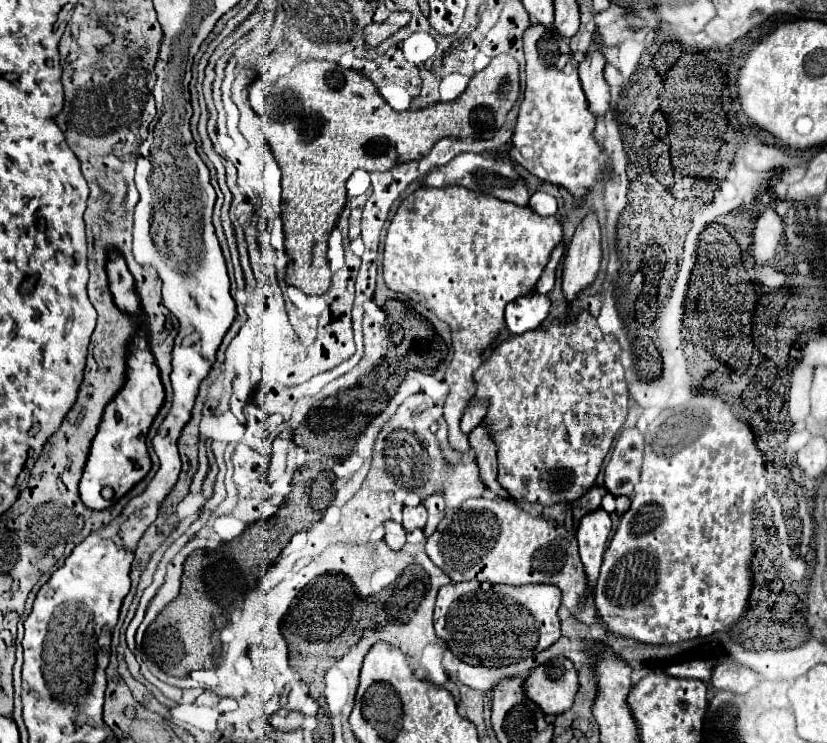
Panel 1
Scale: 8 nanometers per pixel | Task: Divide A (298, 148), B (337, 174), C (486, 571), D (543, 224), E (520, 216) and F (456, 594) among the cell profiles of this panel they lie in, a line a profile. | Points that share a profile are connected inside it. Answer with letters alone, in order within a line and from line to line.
A B
C
D E
F

